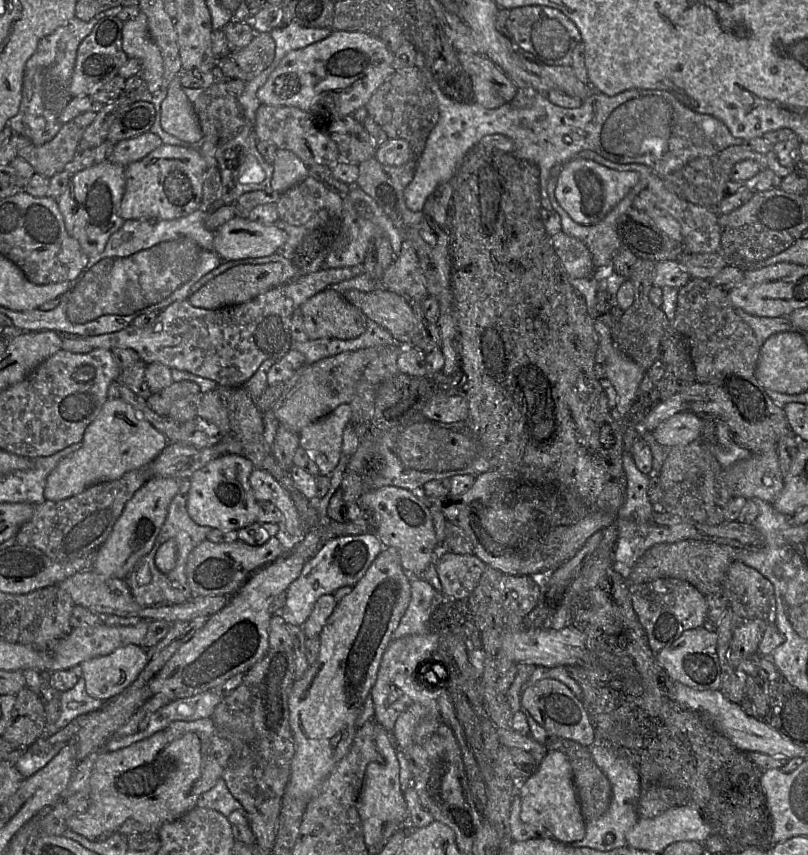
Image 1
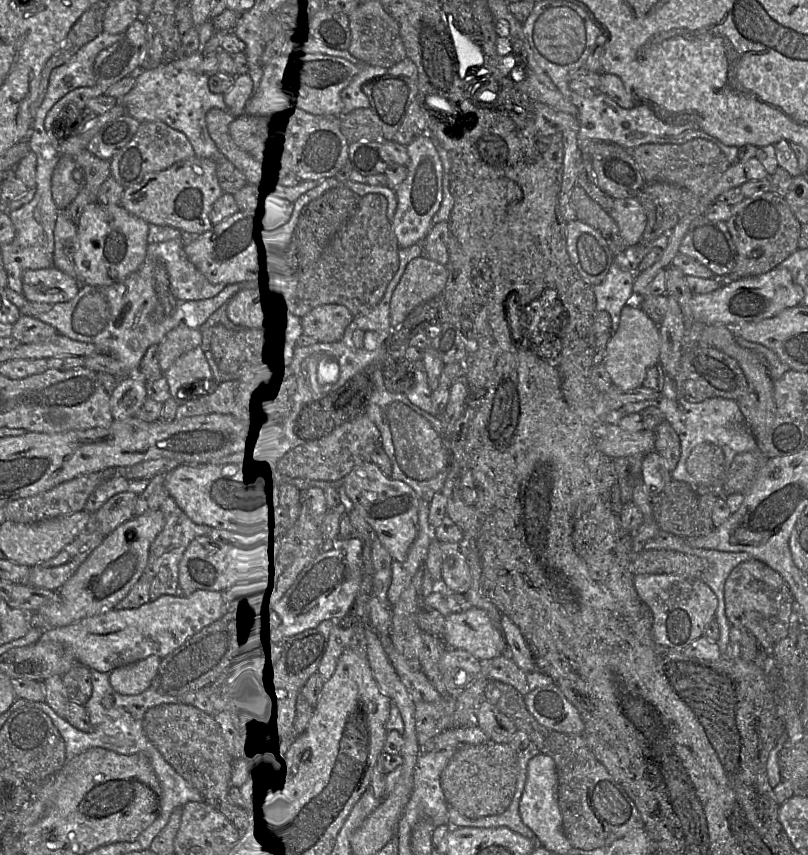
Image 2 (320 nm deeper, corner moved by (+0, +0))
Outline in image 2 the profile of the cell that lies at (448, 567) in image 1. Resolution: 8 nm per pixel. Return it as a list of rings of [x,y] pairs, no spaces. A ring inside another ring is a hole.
[[[455,542],[440,543],[441,551],[443,554],[441,581],[442,587],[446,587],[453,593],[465,595],[471,586],[470,569],[465,556],[463,555],[460,544]]]

